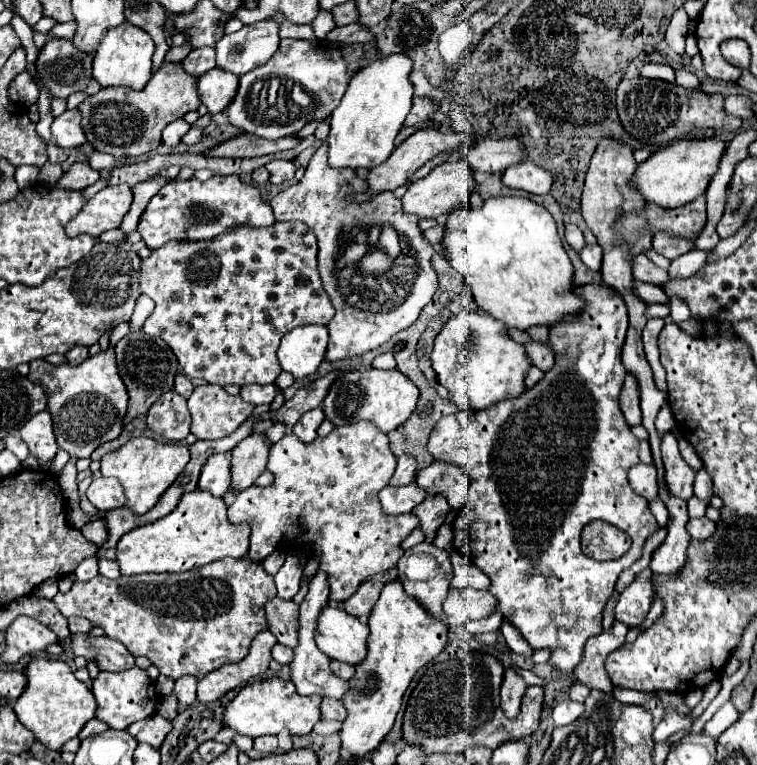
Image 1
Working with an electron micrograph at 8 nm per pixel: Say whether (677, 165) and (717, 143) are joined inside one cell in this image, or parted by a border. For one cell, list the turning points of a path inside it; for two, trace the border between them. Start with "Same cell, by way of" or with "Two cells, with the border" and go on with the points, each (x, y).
Same cell, by way of (698, 158)

